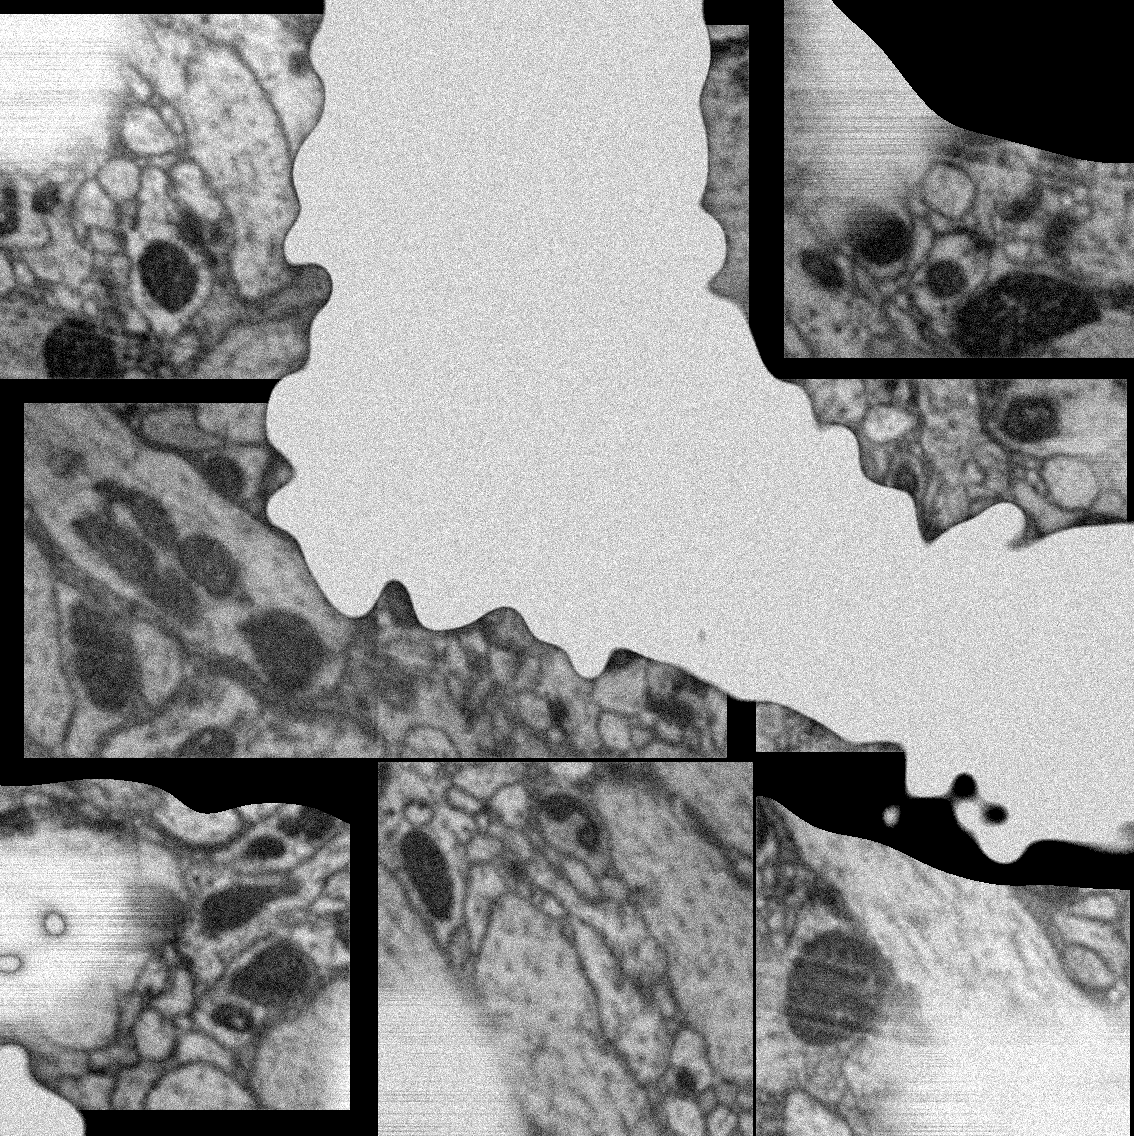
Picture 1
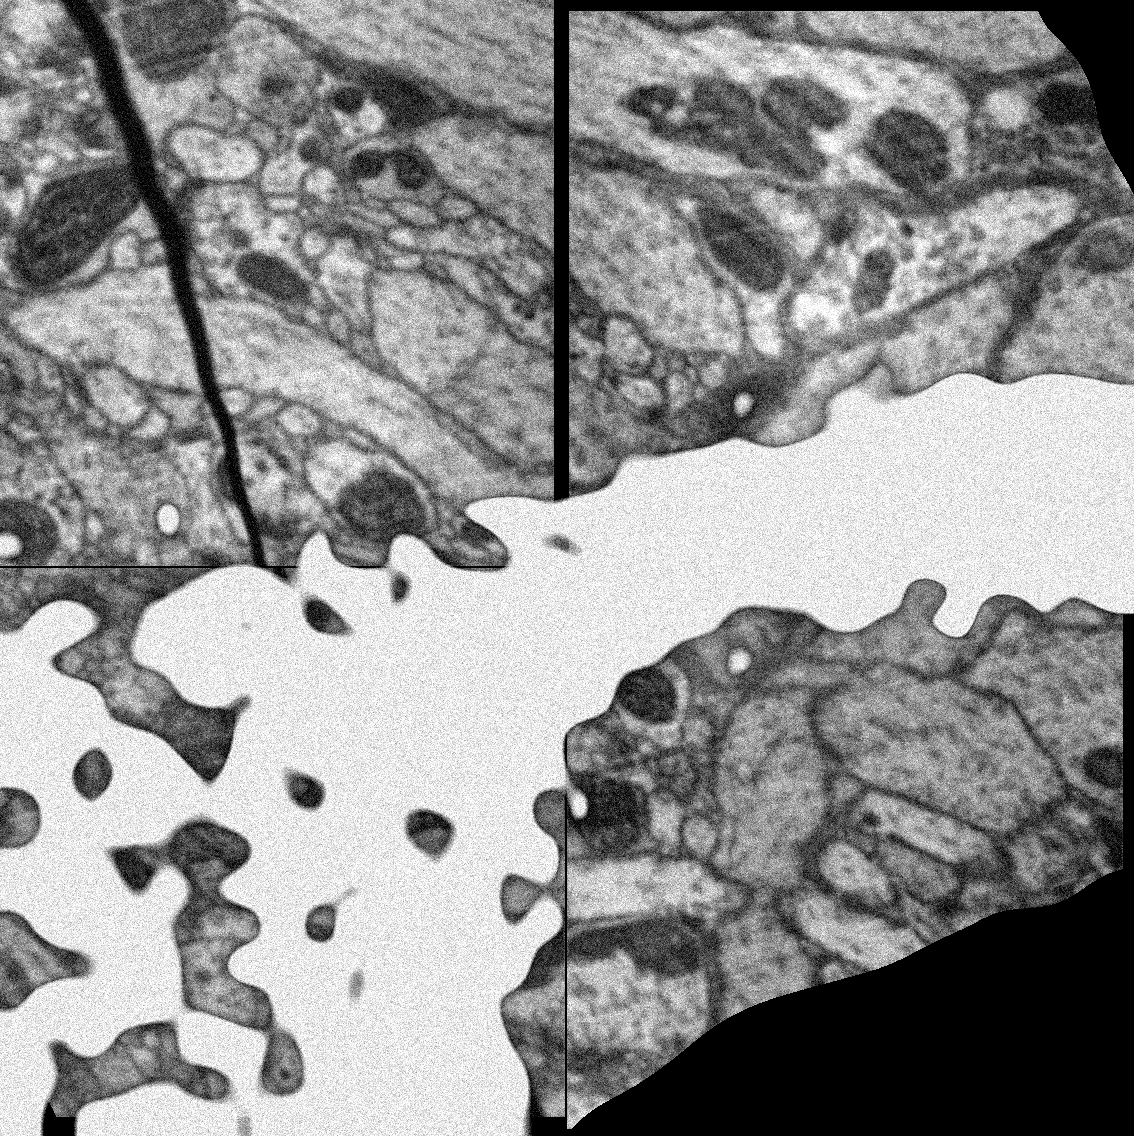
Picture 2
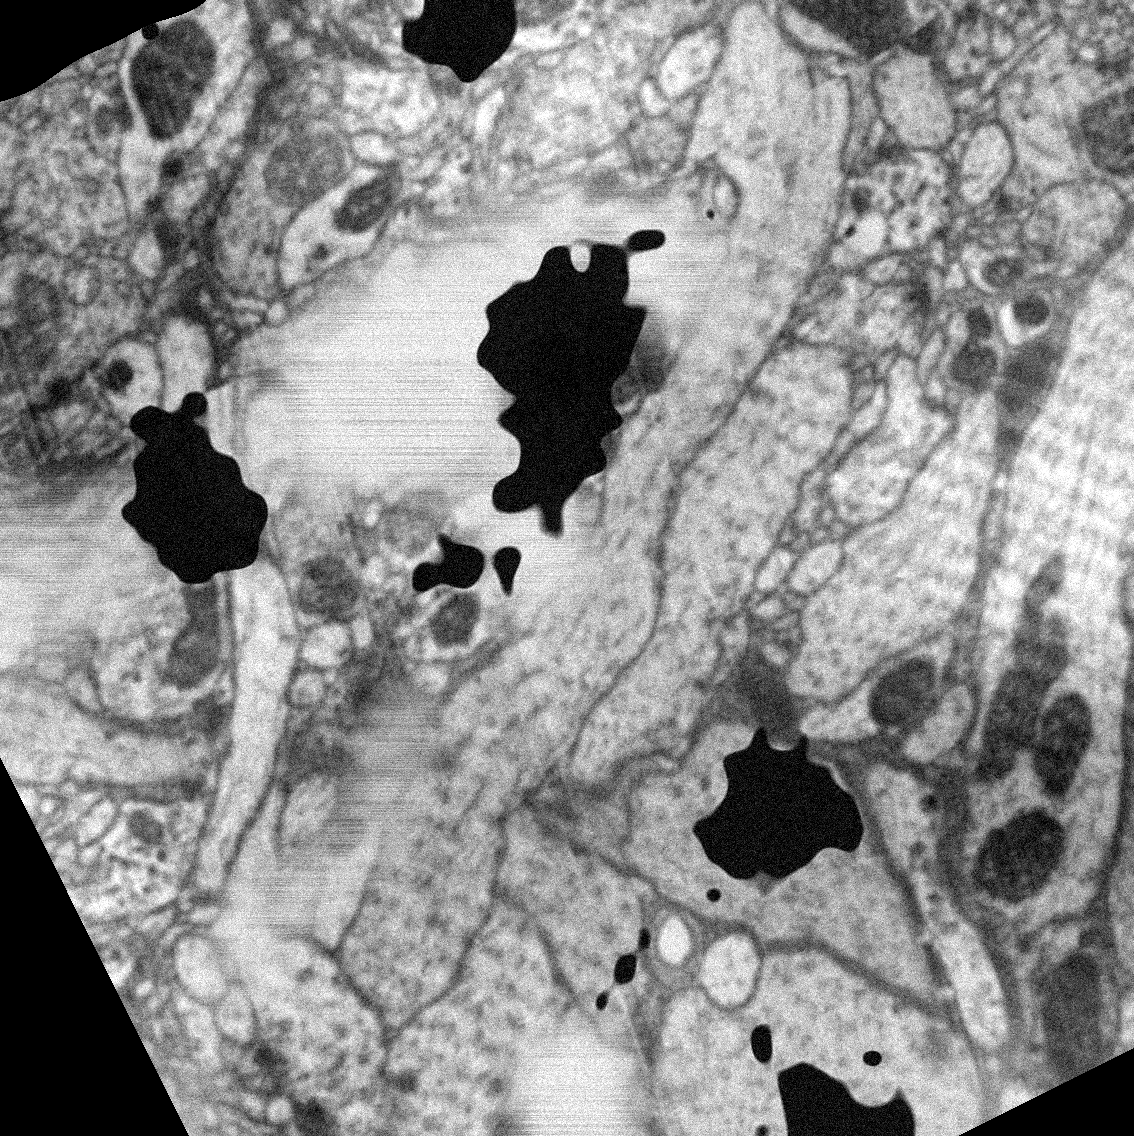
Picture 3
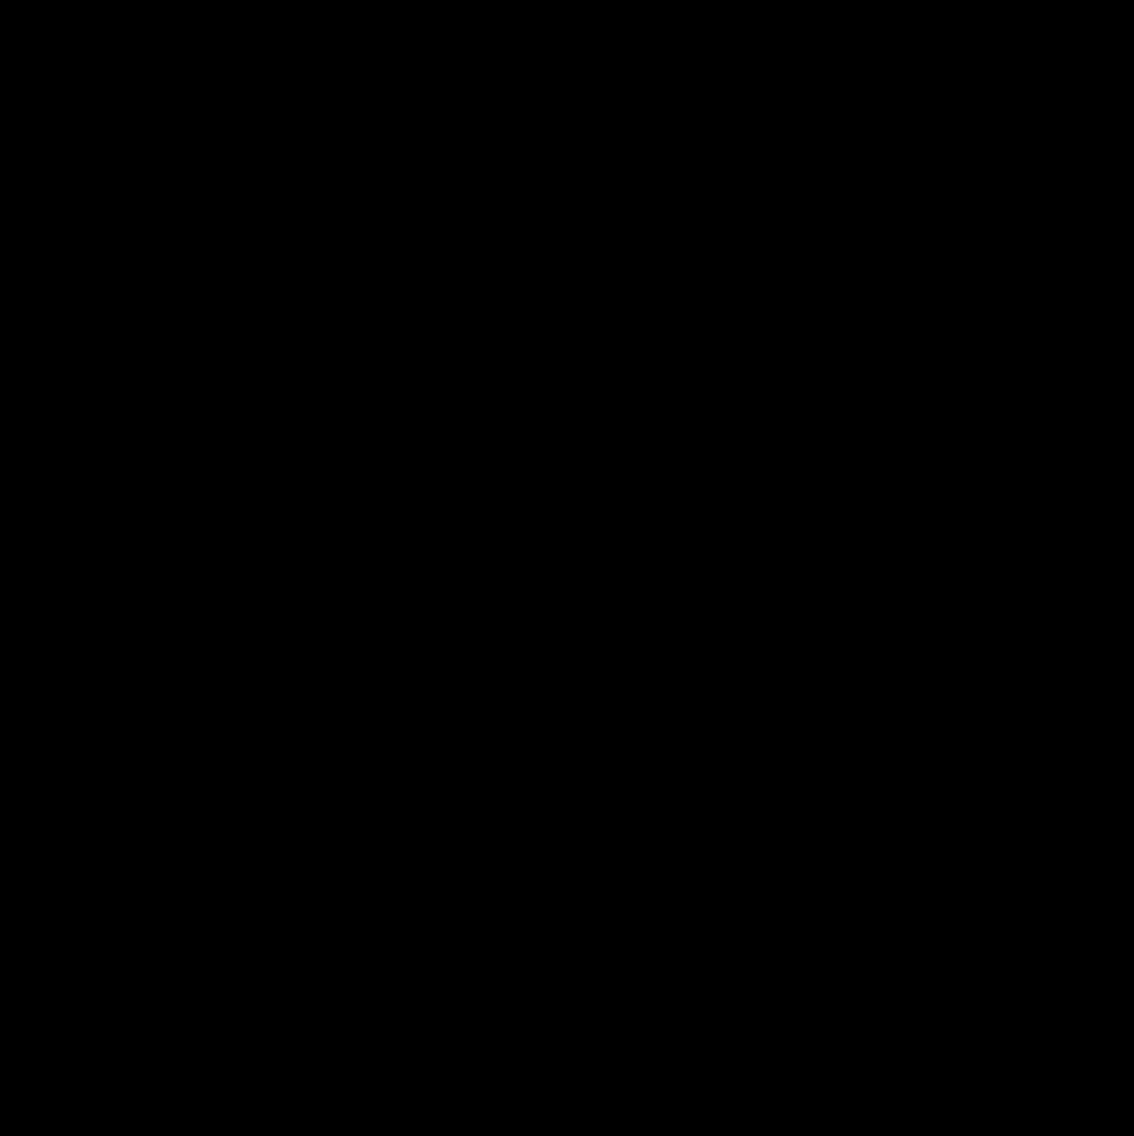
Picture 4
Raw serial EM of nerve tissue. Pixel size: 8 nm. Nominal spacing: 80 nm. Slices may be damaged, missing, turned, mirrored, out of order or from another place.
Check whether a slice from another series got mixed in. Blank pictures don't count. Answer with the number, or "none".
none

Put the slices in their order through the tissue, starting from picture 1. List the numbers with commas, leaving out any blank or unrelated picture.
1, 2, 3

